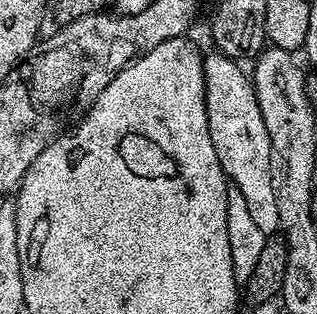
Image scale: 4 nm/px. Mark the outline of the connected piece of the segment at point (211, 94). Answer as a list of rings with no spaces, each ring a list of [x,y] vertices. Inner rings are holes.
[[[219,53],[204,55],[204,92],[206,93],[206,113],[210,141],[214,141],[214,153],[218,153],[218,161],[222,165],[225,176],[231,186],[246,197],[246,205],[250,208],[250,217],[254,225],[262,229],[265,235],[271,236],[280,231],[278,221],[278,197],[272,184],[272,162],[270,161],[270,133],[266,133],[266,121],[262,121],[262,109],[258,109],[258,97],[252,87],[252,81],[247,70],[243,71],[241,64],[235,59]]]

